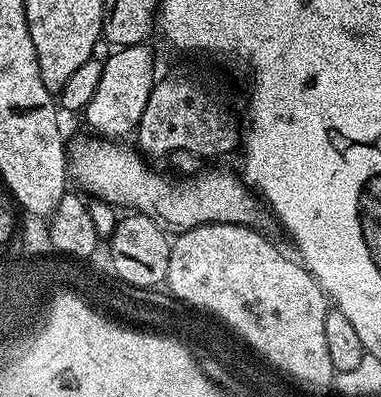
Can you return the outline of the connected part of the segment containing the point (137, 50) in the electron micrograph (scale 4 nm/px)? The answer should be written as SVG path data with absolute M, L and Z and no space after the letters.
M147 44L125 45L103 58L100 78L94 95L82 110L82 118L100 139L124 139L139 126L142 111L146 109L146 99L150 99L152 86L158 80L156 61Z

